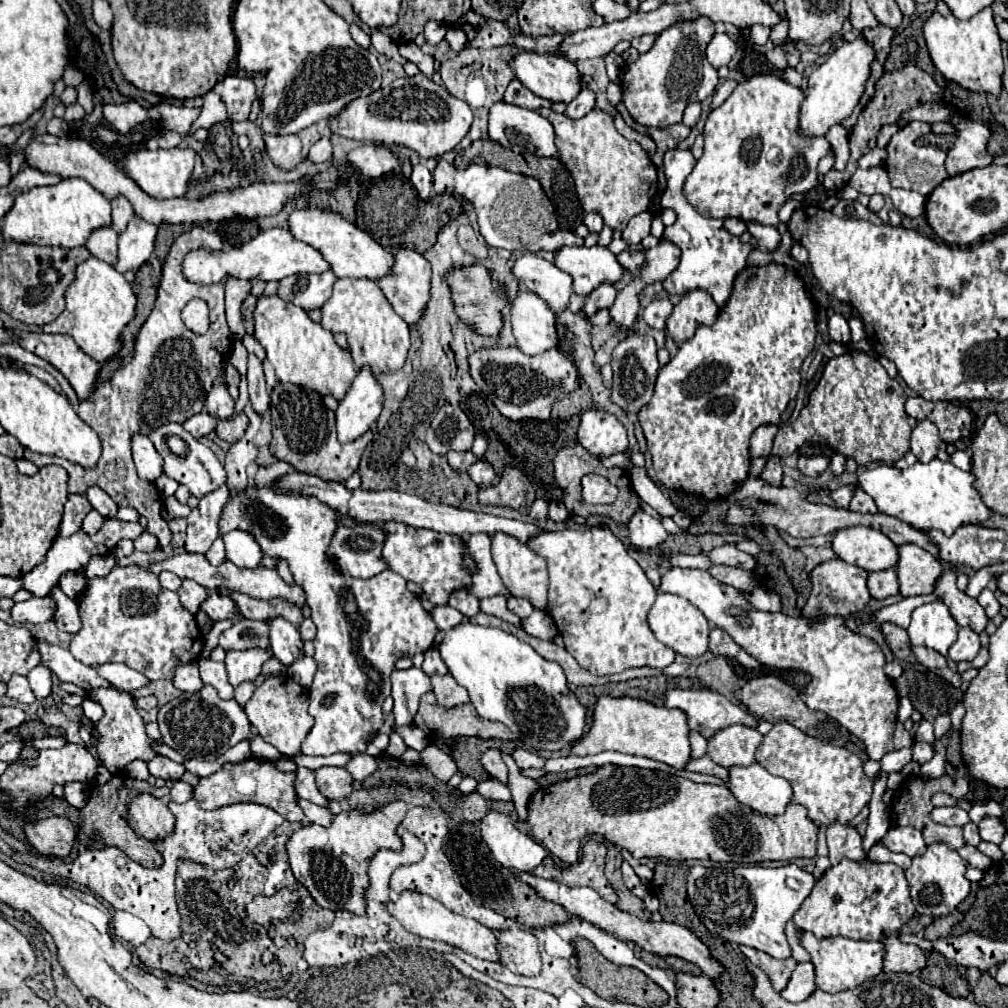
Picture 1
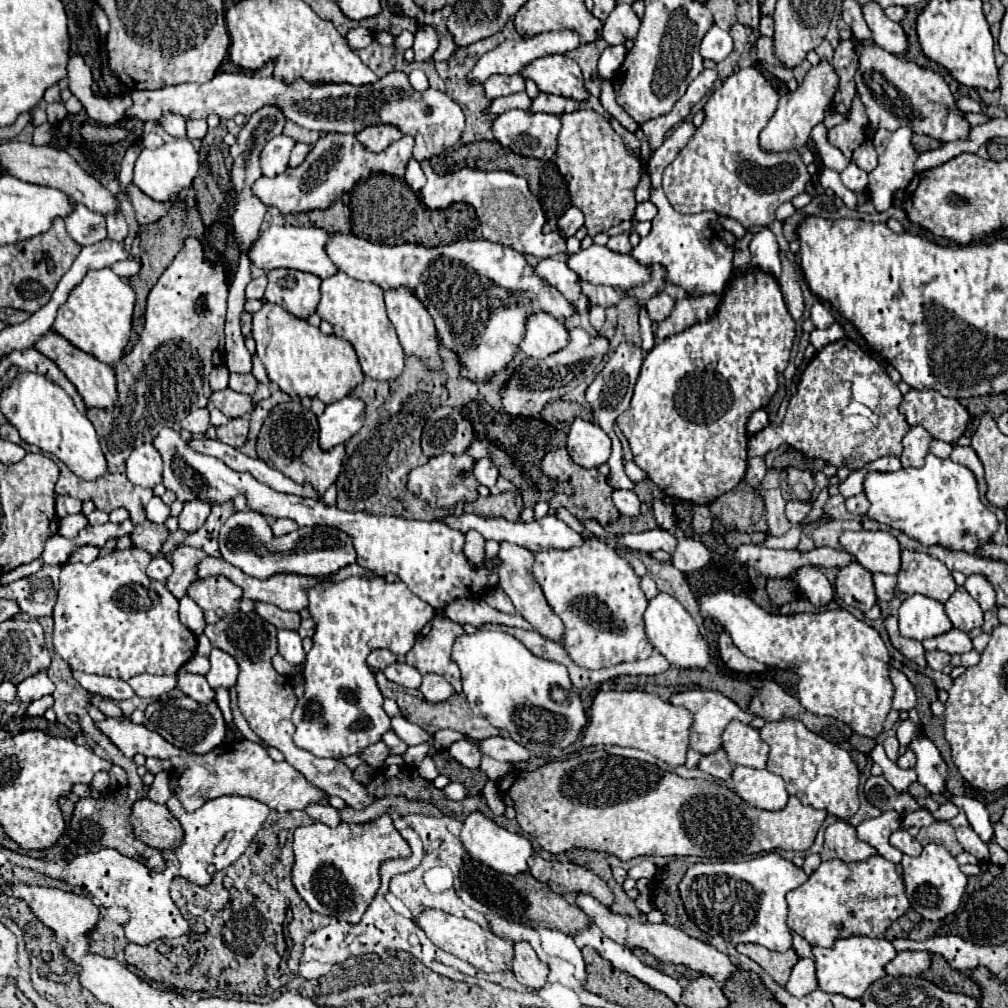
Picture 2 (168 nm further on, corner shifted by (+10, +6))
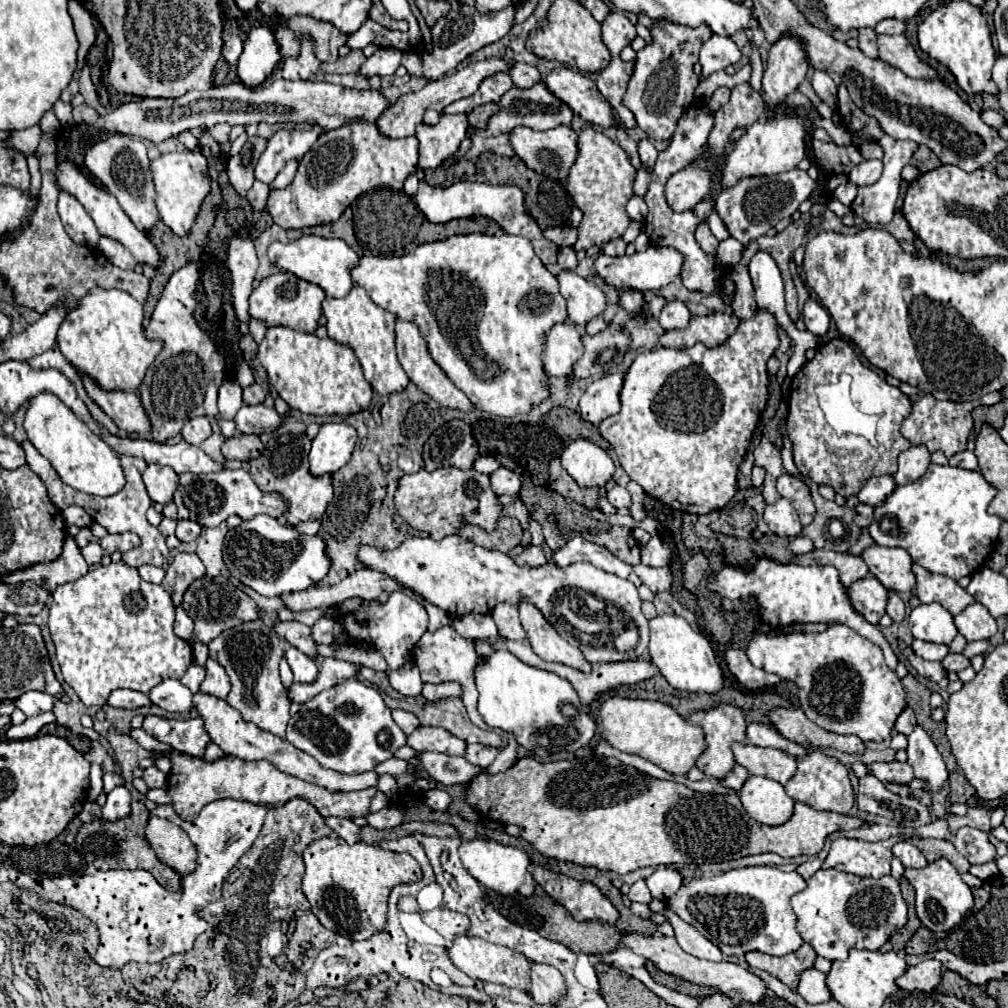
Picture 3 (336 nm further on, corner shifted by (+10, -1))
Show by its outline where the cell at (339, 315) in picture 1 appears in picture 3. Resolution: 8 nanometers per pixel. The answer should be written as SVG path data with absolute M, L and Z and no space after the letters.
M355 286L345 298L325 298L323 314L327 318L329 338L349 346L361 362L365 380L379 394L403 392L409 384L405 370L401 368L395 354L395 316L379 308L365 292L365 288Z

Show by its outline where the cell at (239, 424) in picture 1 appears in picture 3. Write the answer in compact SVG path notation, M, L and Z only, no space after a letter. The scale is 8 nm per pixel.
M243 434L239 438L233 436L223 444L223 456L227 460L239 460L239 462L253 460L253 458L261 456L263 450L265 450L265 446L259 440L259 436L255 436L255 434Z

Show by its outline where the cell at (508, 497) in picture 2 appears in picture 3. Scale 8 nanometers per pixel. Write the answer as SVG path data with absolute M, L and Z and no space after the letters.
M503 516L495 528L495 532L485 532L483 528L479 526L471 526L471 524L465 524L461 530L459 530L459 536L463 540L469 540L481 548L493 548L493 550L499 550L499 552L511 552L515 546L519 546L521 542L521 526L517 520L509 518L509 516Z

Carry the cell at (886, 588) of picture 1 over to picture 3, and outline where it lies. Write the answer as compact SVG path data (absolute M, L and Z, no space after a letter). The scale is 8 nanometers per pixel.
M889 590L889 602L887 602L887 614L891 616L891 620L893 622L903 622L903 618L905 618L905 604L903 604L903 600L893 592L893 590Z

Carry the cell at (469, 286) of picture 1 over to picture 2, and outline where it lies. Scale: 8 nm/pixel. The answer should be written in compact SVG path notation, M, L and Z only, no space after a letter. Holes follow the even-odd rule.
M331 233L325 251L337 269L353 279L371 281L383 289L399 285L413 287L415 295L431 313L443 345L459 353L463 375L473 381L489 379L513 359L529 313L545 311L555 319L575 315L573 305L555 287L539 279L521 253L487 239L463 239L425 249L415 243L381 245L353 233ZM481 277L501 289L501 297L497 297L493 313L485 317L485 325L481 325Z

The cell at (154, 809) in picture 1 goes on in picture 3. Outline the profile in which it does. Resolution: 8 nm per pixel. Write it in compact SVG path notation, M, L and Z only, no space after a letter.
M151 816L145 834L157 858L177 874L187 876L197 868L197 848L179 826L165 818Z

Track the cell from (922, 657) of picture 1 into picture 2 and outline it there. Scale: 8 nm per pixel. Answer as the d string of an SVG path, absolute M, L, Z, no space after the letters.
M927 651L925 653L925 659L927 659L927 665L931 667L931 669L935 669L935 671L941 671L947 663L949 663L949 655L947 653L943 653L943 651Z

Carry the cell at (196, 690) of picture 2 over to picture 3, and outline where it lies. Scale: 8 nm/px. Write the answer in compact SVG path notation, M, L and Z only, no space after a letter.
M197 692L193 696L193 702L195 702L195 710L201 714L201 718L205 722L207 734L229 756L235 756L235 758L241 758L241 760L269 760L281 772L287 772L287 774L297 776L301 780L307 780L311 784L323 786L329 792L353 792L353 790L365 790L365 788L377 786L379 774L375 774L375 772L341 774L341 772L335 772L335 770L321 768L321 764L313 756L309 756L307 752L301 752L299 748L293 748L293 744L289 744L287 740L281 740L275 734L269 734L265 730L259 730L253 722L245 722L241 718L241 714L235 708L231 708L221 698L215 698L215 696L207 696L207 694Z

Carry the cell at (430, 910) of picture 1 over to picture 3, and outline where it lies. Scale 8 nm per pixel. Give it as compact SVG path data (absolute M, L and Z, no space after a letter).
M463 934L463 936L453 940L453 946L449 948L449 958L469 978L477 978L477 980L493 982L493 984L503 984L503 986L509 986L509 988L525 990L525 992L529 990L529 968L531 968L531 962L529 962L529 958L525 958L517 950L505 948L505 946L497 946L497 944L491 944L491 942L481 940L481 938L469 938L469 936Z

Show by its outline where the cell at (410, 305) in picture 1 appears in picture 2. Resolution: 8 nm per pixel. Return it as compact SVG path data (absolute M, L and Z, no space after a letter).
M401 285L401 289L387 289L385 305L405 353L419 355L427 361L427 365L439 369L441 361L437 355L437 343L433 339L435 325L413 289L407 285Z

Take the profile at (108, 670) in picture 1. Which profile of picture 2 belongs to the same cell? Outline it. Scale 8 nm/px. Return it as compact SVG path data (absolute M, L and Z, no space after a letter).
M137 675L137 677L131 677L127 681L133 691L139 695L139 697L149 697L149 699L159 699L161 695L169 693L175 685L177 685L177 679L175 675L163 675L163 677L157 677L157 675Z

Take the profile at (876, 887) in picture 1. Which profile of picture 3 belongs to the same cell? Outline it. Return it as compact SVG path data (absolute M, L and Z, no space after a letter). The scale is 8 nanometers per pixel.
M831 868L817 870L807 880L807 888L797 892L791 898L791 906L797 914L797 930L801 938L815 948L817 956L823 956L827 960L845 960L851 948L879 950L891 938L891 934L895 934L907 922L907 904L901 896L899 882L893 876L883 876L879 880L873 880L873 878L859 878L849 872L831 870Z

